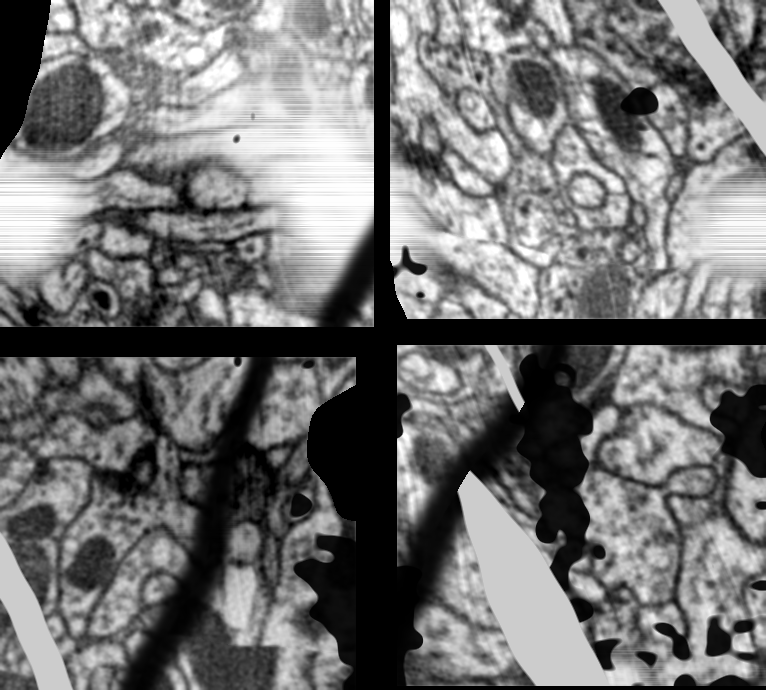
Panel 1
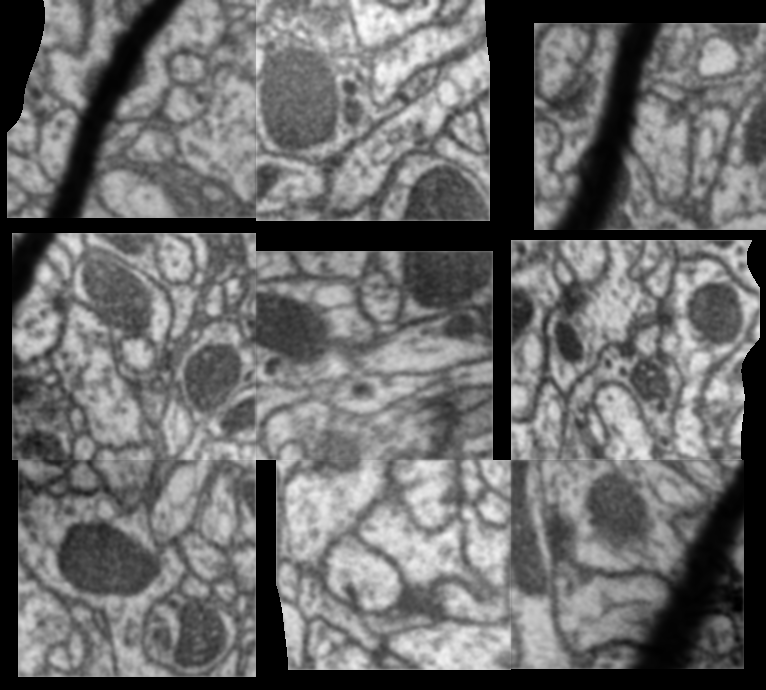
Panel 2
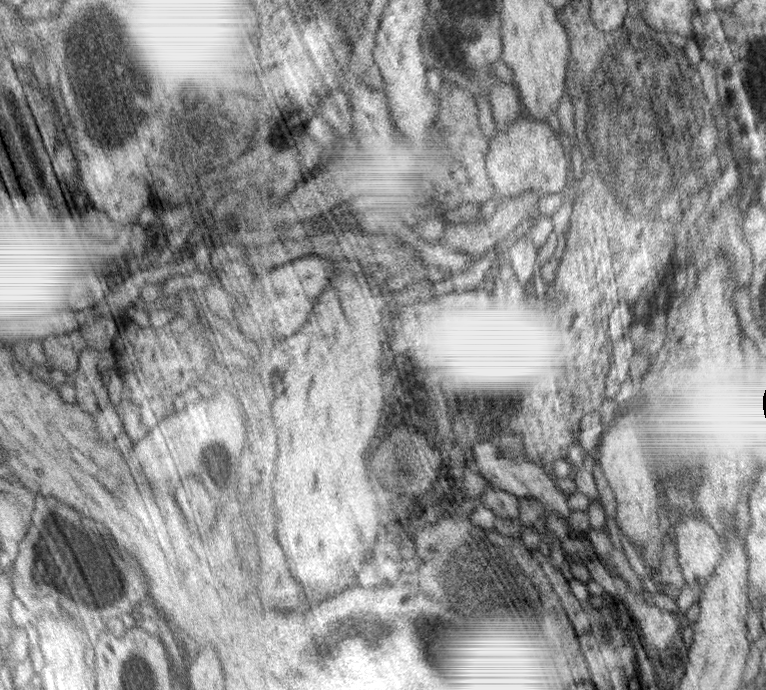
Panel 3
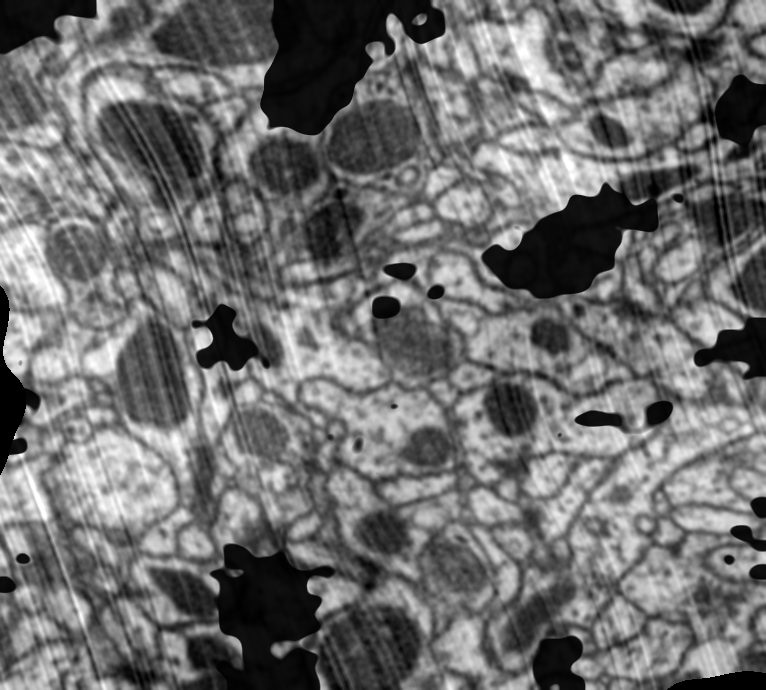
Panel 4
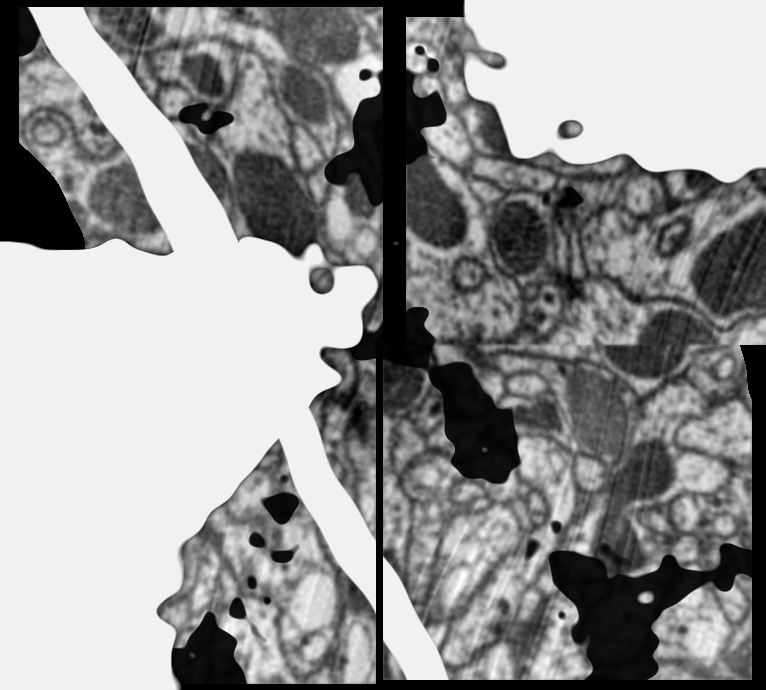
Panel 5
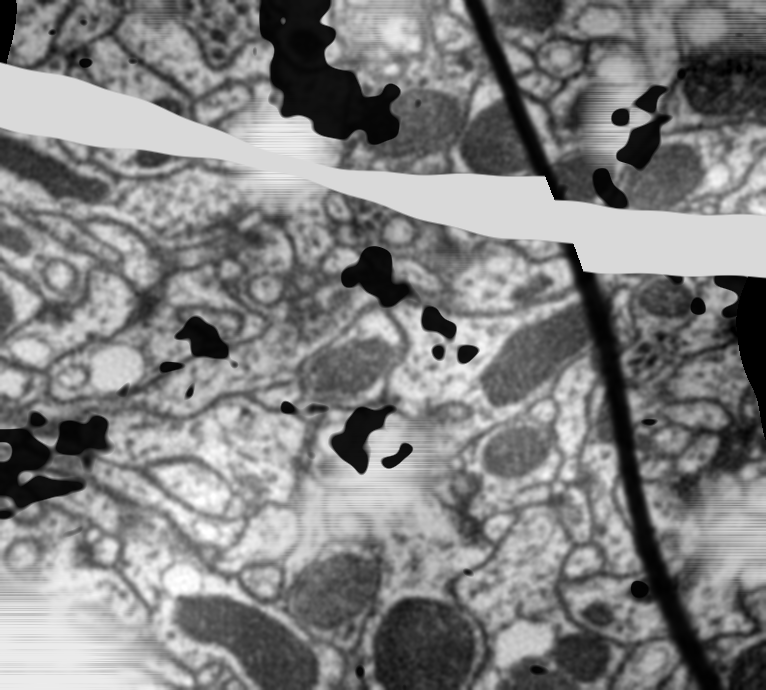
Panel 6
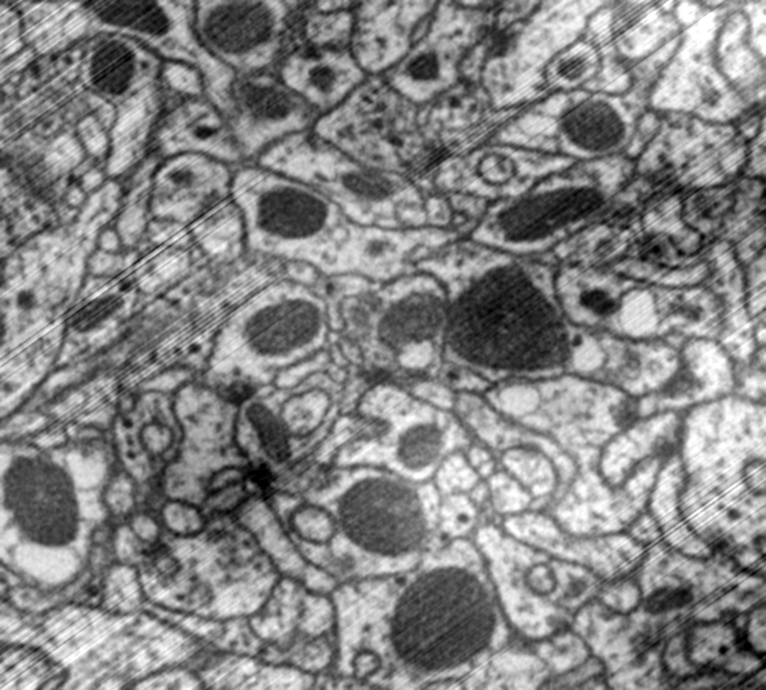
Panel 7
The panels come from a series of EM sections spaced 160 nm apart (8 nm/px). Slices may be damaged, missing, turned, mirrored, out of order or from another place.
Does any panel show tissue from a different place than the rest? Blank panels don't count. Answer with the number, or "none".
3

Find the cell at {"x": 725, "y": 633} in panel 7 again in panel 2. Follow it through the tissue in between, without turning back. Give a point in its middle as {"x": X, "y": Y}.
{"x": 318, "y": 503}

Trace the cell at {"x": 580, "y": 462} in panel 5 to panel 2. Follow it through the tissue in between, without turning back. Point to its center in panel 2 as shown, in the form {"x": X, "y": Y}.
{"x": 699, "y": 466}

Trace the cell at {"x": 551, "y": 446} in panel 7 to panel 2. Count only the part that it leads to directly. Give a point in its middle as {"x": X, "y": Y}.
{"x": 462, "y": 655}

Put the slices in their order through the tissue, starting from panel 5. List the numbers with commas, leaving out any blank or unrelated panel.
5, 6, 4, 2, 1, 7

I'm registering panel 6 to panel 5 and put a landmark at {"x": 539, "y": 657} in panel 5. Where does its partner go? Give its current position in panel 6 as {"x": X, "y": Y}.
{"x": 66, "y": 564}

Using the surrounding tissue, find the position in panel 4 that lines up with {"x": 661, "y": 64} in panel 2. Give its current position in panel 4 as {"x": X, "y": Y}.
{"x": 655, "y": 281}

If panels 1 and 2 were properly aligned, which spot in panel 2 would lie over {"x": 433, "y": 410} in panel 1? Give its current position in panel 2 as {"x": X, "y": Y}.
{"x": 136, "y": 387}

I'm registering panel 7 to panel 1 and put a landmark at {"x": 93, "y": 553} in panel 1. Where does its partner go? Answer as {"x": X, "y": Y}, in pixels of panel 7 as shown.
{"x": 556, "y": 405}

